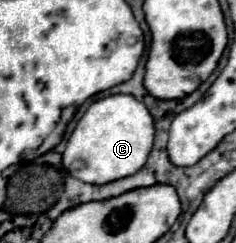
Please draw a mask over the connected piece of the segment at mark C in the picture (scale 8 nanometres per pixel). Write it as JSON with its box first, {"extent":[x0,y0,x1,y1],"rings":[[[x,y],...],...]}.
{"extent":[62,95,154,185],"rings":[[[108,95],[90,103],[84,117],[78,121],[62,153],[62,165],[68,175],[84,183],[104,185],[140,171],[152,151],[152,143],[154,121],[146,105],[132,95]]]}

